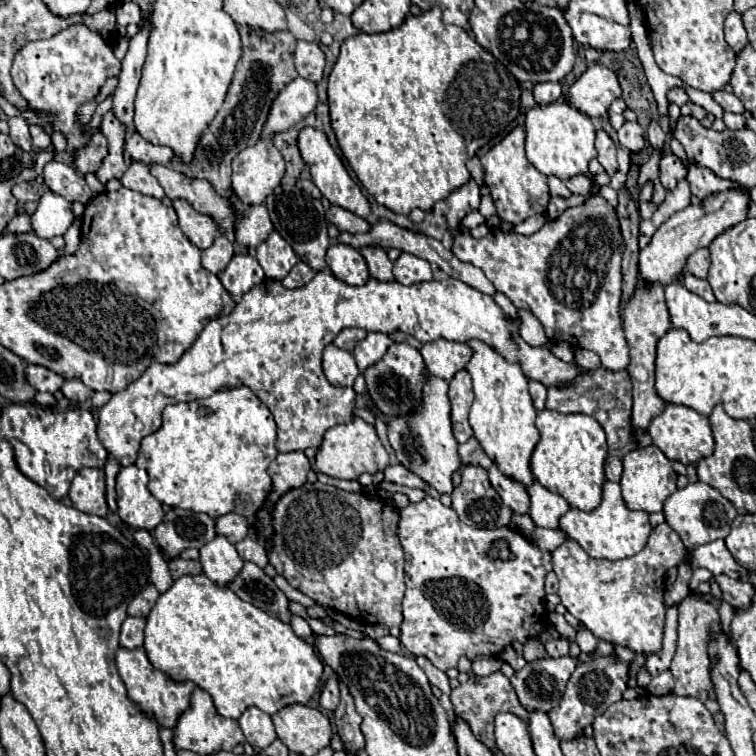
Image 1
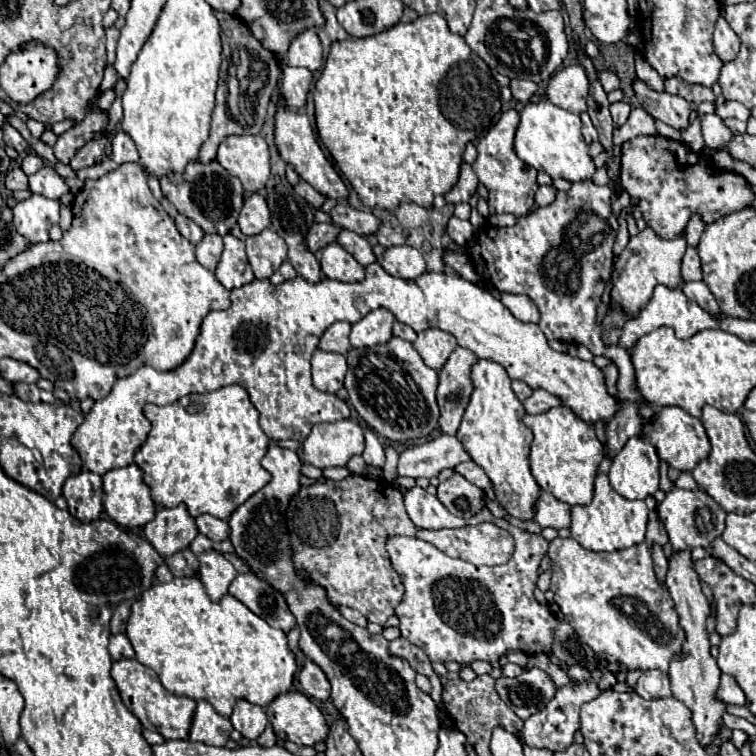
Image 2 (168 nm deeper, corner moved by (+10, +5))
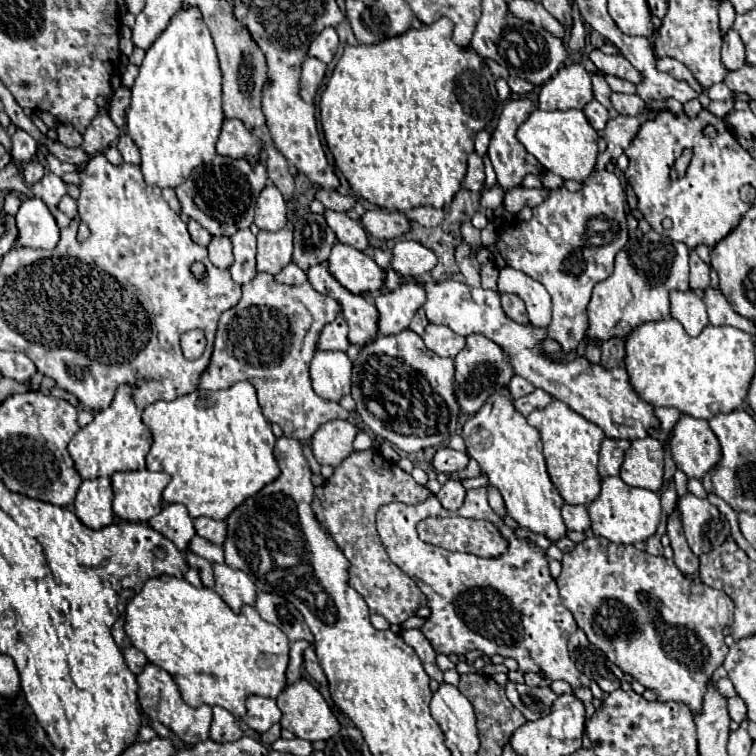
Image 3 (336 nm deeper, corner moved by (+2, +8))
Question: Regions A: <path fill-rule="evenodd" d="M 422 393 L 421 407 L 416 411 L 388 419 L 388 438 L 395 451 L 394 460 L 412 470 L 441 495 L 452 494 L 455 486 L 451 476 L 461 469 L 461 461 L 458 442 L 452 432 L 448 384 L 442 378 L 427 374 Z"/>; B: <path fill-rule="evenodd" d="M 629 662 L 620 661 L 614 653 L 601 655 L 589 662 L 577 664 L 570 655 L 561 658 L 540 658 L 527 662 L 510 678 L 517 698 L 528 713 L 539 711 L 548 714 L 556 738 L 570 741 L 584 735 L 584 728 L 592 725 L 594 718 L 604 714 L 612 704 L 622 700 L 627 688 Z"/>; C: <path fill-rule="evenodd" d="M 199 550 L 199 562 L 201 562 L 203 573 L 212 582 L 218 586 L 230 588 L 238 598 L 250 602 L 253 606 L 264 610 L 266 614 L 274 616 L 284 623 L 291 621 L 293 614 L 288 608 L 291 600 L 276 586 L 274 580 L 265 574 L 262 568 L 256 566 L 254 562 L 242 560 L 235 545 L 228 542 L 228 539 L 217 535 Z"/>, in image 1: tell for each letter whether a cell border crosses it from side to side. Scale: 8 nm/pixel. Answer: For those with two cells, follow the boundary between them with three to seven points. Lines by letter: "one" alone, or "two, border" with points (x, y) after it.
A: one
B: two, border (577, 664), (567, 679), (560, 701), (546, 712)
C: two, border (245, 561), (232, 581), (226, 586)

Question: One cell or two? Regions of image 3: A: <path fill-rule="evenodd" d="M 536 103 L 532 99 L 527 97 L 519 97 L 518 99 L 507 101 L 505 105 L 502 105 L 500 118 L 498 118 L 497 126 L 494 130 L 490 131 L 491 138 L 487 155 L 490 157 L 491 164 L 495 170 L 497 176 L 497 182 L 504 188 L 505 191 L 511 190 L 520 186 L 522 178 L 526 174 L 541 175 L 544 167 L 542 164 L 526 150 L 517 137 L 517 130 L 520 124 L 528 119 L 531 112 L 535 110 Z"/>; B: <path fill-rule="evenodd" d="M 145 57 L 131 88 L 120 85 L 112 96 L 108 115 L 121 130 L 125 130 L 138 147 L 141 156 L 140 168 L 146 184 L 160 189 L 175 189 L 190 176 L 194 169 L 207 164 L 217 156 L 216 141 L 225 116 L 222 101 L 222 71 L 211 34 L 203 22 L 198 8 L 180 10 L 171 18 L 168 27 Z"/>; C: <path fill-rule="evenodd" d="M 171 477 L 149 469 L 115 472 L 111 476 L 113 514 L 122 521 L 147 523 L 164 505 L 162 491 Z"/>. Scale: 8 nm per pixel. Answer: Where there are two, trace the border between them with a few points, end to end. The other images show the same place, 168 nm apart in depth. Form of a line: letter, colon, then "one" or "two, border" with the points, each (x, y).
A: one
B: two, border (131, 88), (130, 102), (124, 115), (124, 129)
C: one

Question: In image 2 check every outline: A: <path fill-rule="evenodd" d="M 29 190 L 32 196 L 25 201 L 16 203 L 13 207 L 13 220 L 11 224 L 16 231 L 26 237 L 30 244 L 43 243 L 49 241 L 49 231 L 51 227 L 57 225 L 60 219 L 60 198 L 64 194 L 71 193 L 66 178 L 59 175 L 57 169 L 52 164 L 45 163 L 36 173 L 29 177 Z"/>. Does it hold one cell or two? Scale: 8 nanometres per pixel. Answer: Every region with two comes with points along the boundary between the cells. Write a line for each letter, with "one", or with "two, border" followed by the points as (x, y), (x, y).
A: two, border (32, 194), (41, 194), (58, 200)

